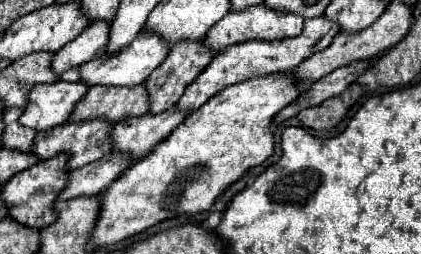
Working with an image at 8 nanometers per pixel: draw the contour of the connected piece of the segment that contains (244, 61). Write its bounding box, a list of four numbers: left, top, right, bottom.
[177,17,339,109]

